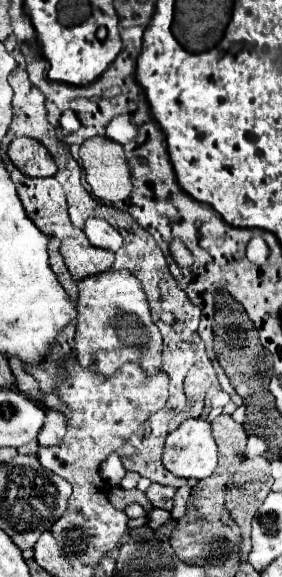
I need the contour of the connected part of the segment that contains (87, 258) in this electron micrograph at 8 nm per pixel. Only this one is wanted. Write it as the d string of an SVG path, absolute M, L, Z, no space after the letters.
M84 234L64 240L64 244L60 246L60 252L64 256L64 262L70 270L70 274L76 280L82 280L90 274L102 274L102 272L110 270L110 266L114 262L112 252L92 246Z

